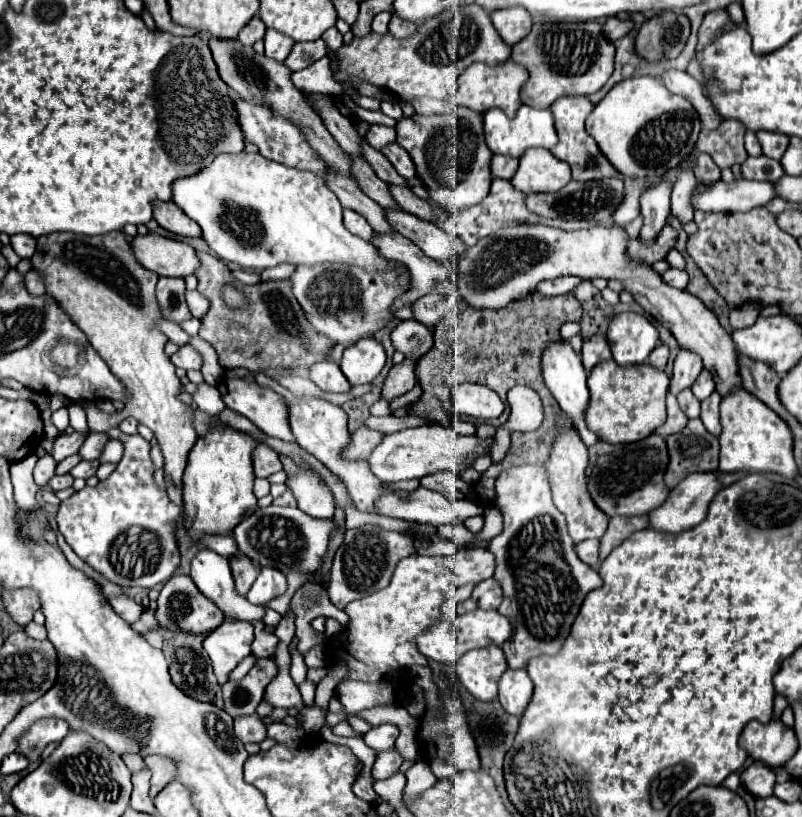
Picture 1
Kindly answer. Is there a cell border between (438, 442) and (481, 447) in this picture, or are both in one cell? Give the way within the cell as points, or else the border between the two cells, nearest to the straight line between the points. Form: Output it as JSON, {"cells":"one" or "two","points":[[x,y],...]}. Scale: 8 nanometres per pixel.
{"cells":"one","points":[[460,448]]}

